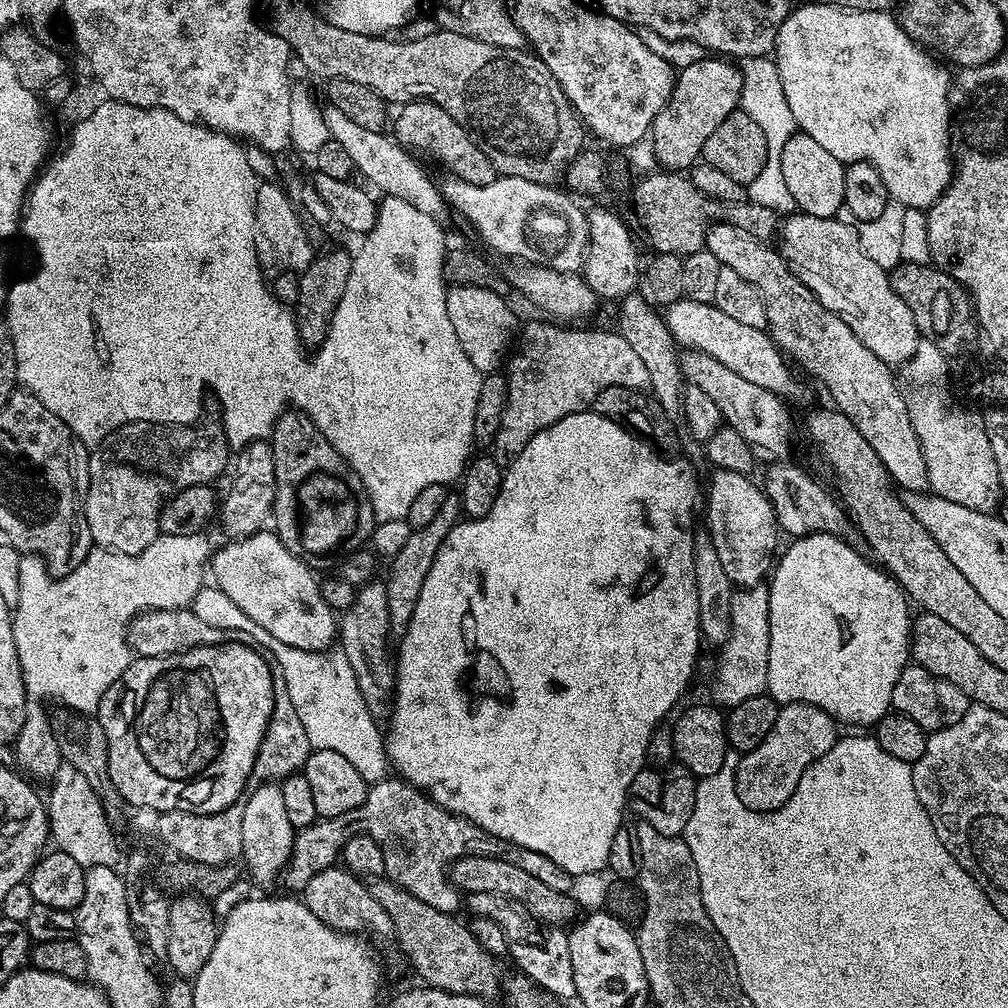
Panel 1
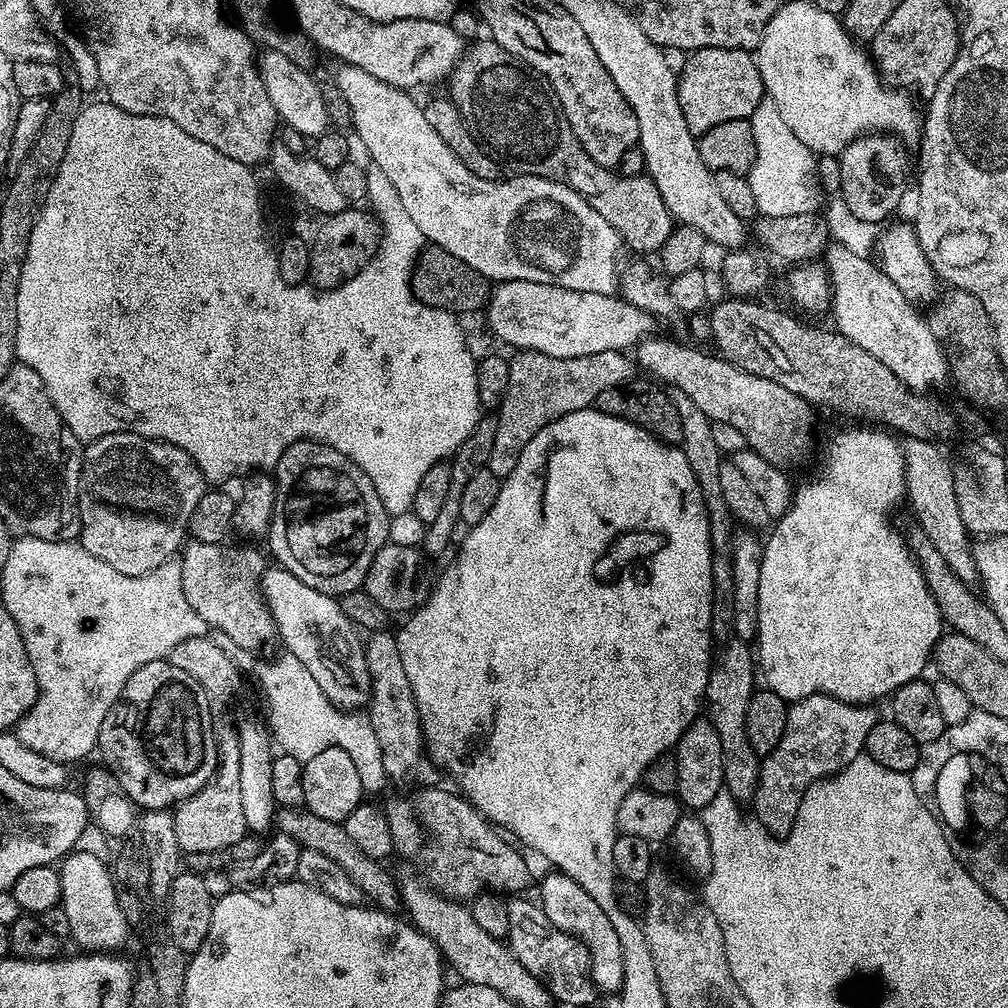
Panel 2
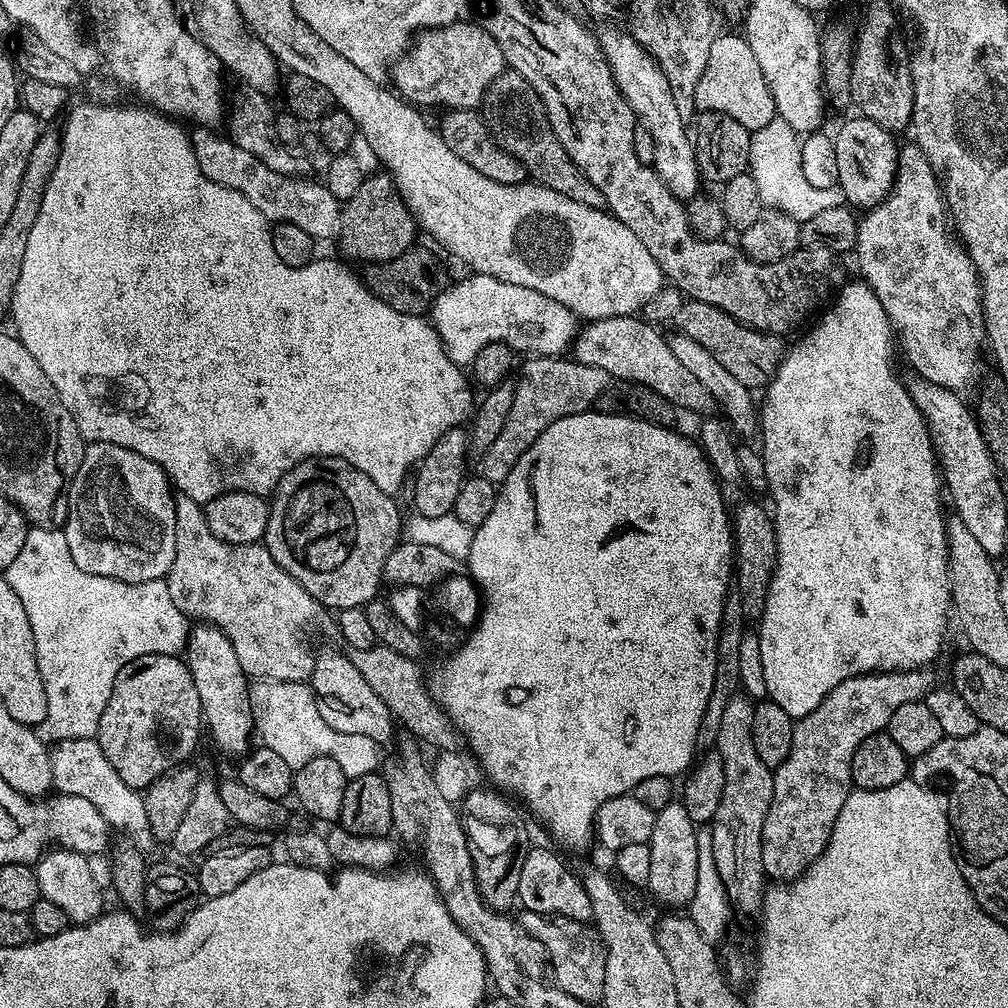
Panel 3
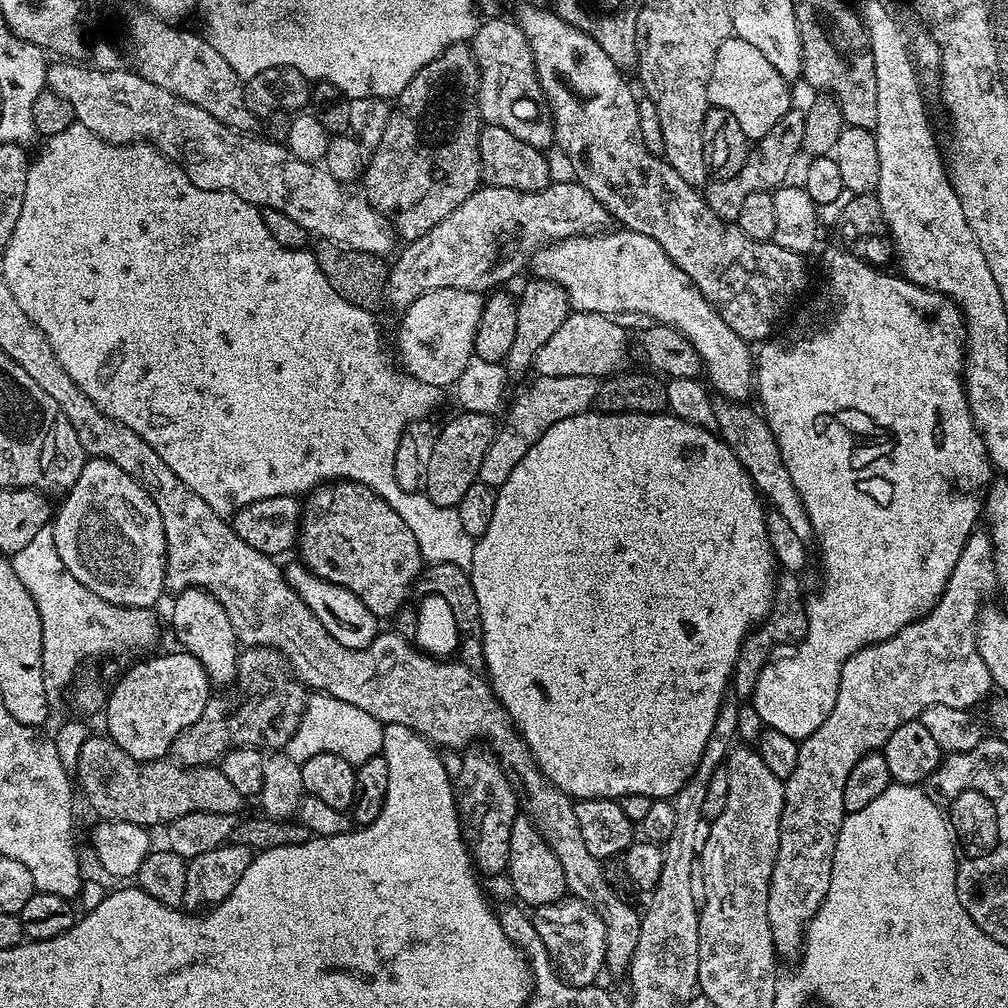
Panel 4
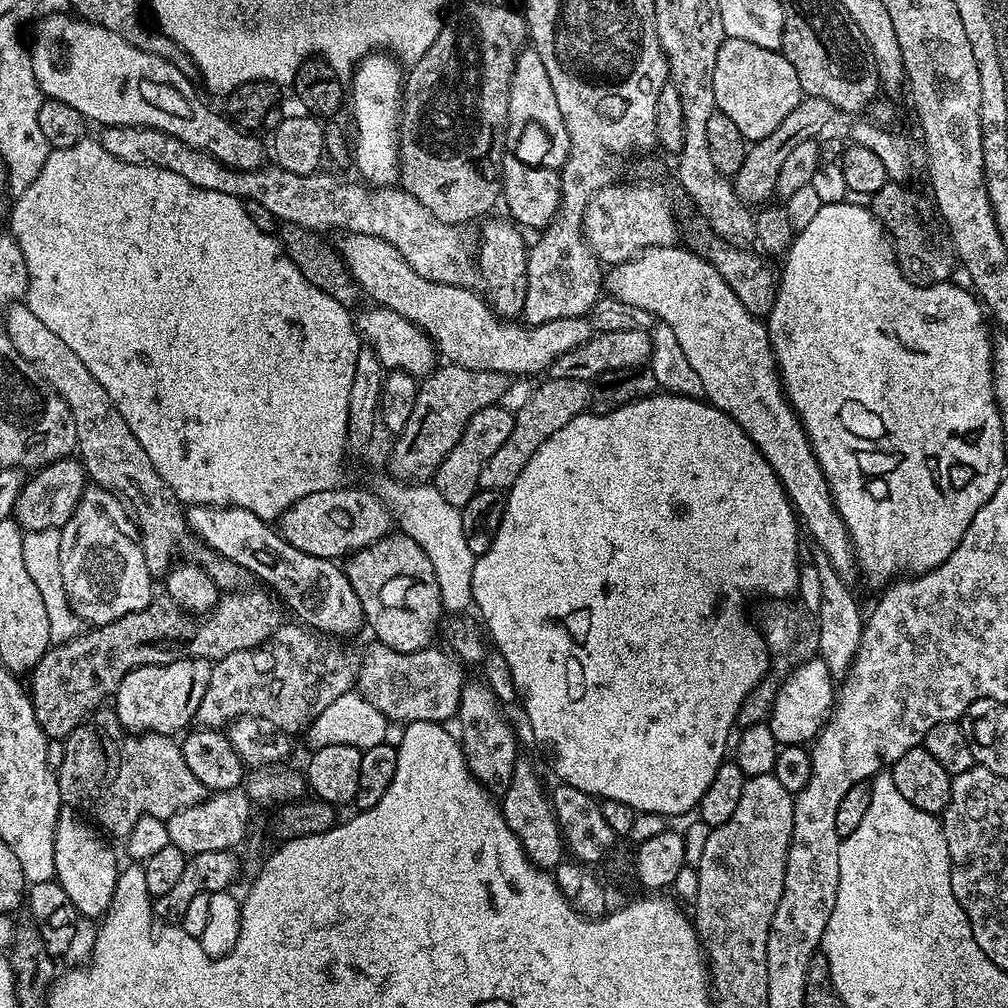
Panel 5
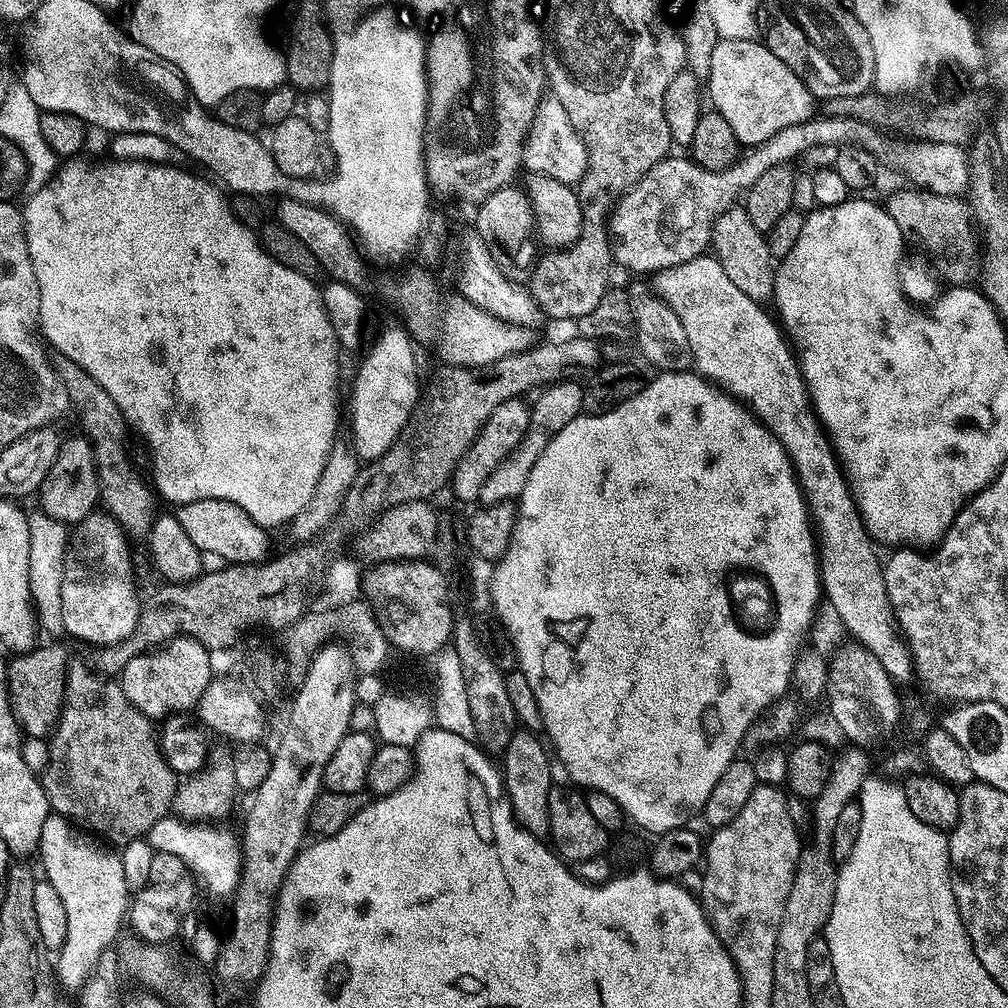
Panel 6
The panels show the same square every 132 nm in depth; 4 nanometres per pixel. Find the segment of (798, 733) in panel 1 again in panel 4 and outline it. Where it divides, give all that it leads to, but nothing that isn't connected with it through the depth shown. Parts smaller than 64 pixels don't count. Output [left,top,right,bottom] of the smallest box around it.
[768,531,995,961]

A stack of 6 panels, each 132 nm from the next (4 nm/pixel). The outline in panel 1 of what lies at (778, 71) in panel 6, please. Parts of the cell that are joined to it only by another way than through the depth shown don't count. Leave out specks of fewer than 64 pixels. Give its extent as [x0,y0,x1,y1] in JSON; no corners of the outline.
[650,58,742,170]

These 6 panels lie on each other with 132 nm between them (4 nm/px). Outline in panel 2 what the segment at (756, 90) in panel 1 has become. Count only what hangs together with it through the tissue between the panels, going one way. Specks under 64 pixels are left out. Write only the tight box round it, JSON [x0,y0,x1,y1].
[746,99,822,218]

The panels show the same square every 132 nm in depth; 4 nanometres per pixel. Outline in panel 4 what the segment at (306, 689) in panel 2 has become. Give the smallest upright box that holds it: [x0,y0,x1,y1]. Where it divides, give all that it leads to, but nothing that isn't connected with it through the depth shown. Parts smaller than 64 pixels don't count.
[286,692,384,766]

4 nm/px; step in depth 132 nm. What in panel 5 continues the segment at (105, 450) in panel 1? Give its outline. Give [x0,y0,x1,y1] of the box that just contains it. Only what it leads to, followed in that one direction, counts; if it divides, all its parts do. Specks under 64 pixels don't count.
[60,486,154,625]

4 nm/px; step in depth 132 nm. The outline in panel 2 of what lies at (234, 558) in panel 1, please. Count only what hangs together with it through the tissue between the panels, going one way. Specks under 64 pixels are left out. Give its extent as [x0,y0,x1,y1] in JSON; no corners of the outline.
[260,567,372,710]

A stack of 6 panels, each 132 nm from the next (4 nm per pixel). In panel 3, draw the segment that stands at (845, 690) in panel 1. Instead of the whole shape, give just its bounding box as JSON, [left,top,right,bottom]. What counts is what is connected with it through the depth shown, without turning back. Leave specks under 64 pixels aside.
[758,282,952,721]

